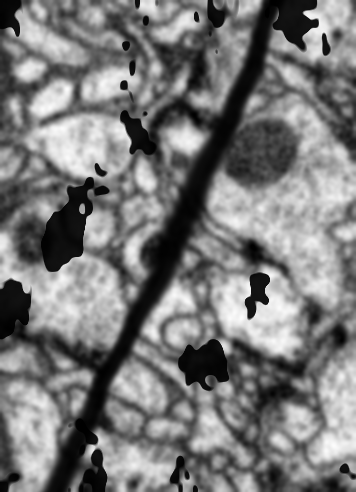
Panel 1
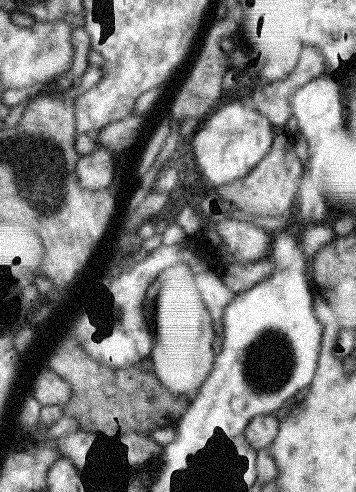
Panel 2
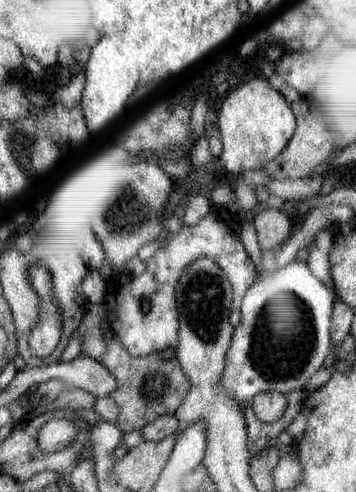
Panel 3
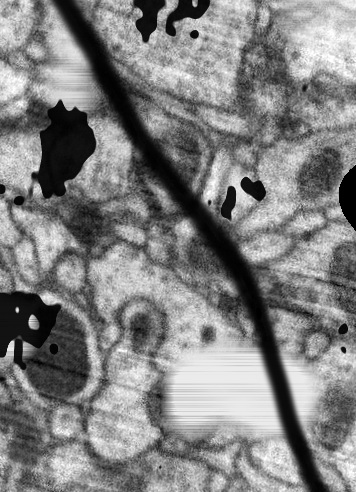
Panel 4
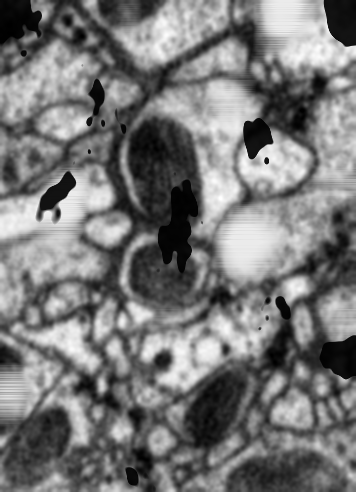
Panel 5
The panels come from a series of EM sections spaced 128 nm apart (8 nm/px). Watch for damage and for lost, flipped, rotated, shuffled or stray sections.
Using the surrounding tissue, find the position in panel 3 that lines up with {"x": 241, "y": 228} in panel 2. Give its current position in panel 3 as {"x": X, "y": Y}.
{"x": 267, "y": 203}

